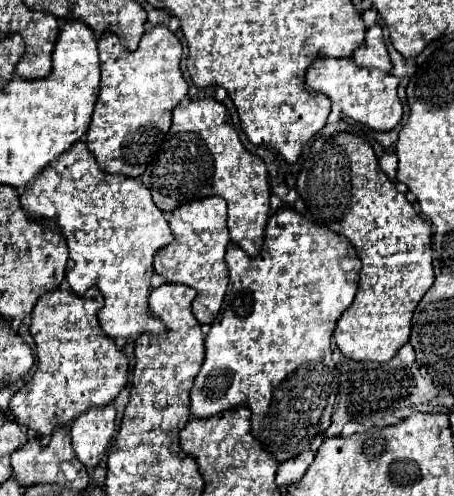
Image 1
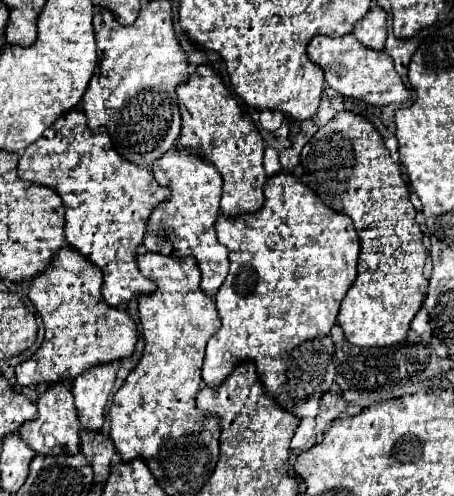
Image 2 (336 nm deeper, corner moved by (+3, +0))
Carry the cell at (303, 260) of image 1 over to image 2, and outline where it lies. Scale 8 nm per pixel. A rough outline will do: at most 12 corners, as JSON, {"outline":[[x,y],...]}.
{"outline":[[293,173],[215,221],[203,383],[317,415],[359,237]]}

